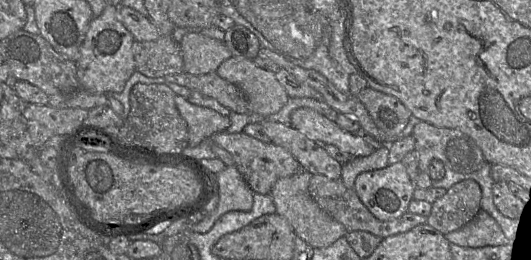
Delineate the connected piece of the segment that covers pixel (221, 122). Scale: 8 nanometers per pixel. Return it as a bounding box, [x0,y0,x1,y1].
[175,95,230,146]

